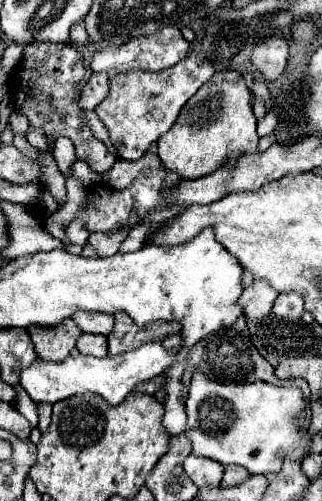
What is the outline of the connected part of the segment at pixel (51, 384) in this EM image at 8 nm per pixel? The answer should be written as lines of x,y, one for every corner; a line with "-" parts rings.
146,343
136,351
122,353
116,357
68,357
66,361
54,363
54,361
44,361
36,359
30,367
26,367
20,373
20,385
28,391
28,395
36,403
56,403
74,395
86,395
94,393
106,399
110,405
118,405
124,401
124,397
142,381
148,381
156,375
162,375
168,365
172,365
176,359
174,353
168,353
162,343

